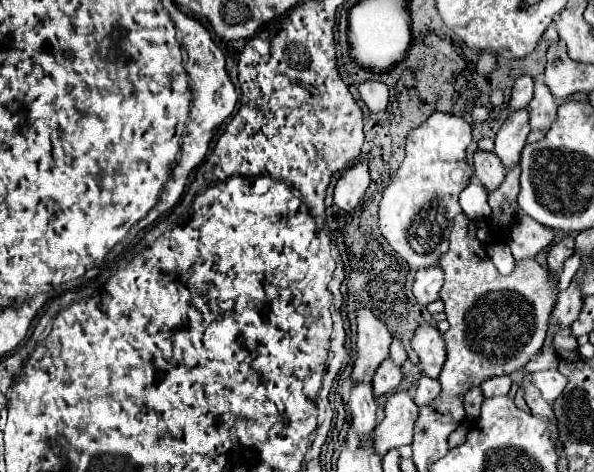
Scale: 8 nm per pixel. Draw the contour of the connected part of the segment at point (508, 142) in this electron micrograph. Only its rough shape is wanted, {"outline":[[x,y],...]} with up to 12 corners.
{"outline":[[526,109],[514,111],[494,137],[506,171],[516,167],[530,131]]}

